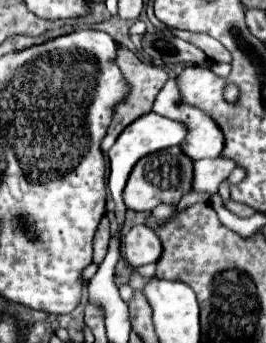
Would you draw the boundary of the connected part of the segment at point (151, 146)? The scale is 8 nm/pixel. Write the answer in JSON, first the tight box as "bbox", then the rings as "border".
{"bbox":[109,112,187,234],"border":[[[149,112],[145,116],[141,116],[137,122],[129,124],[125,128],[125,132],[121,132],[121,136],[117,138],[117,142],[113,144],[113,148],[109,150],[109,160],[111,160],[111,174],[109,174],[109,190],[111,190],[111,196],[117,204],[115,208],[115,214],[117,214],[117,222],[119,222],[119,234],[121,234],[121,224],[125,220],[125,204],[123,204],[123,188],[127,184],[127,178],[133,170],[133,166],[147,154],[151,152],[157,152],[157,150],[163,150],[163,148],[169,148],[169,146],[177,146],[183,142],[183,138],[187,136],[187,126],[183,122],[177,122],[177,120],[171,120],[171,118],[165,118],[165,116],[159,116],[155,112]]]}

